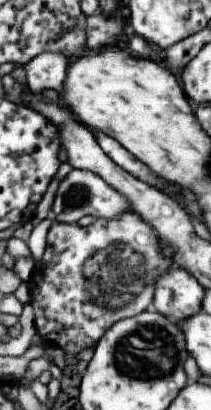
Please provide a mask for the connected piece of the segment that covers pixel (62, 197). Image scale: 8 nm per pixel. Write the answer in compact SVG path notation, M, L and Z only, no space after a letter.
M70 170L70 173L60 180L56 195L51 207L52 220L73 224L80 221L85 215L112 220L124 212L132 212L129 201L112 189L98 174L88 170Z

